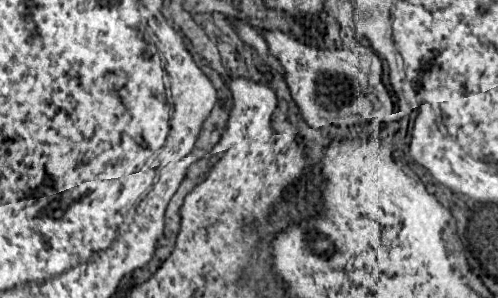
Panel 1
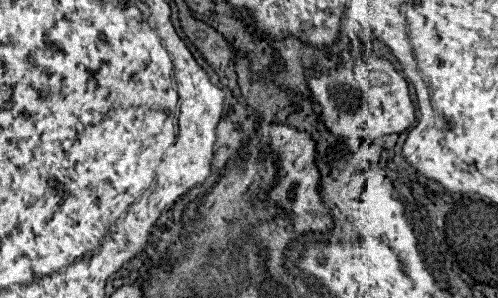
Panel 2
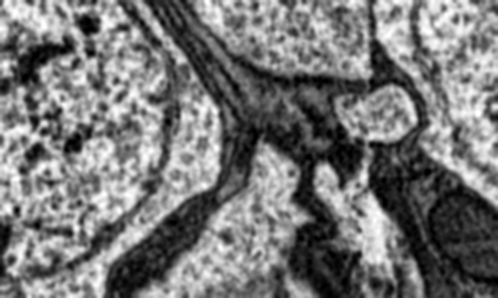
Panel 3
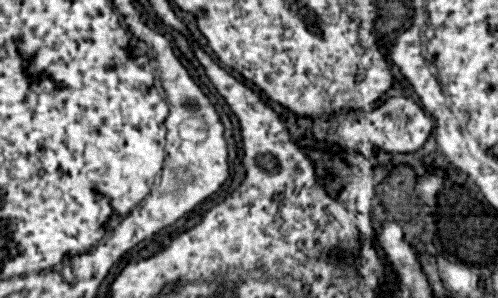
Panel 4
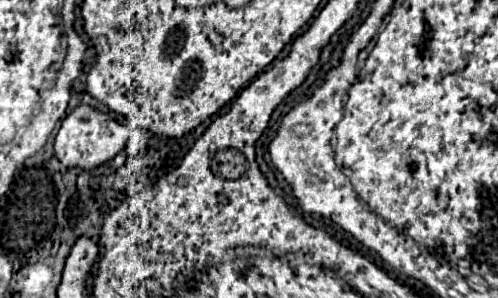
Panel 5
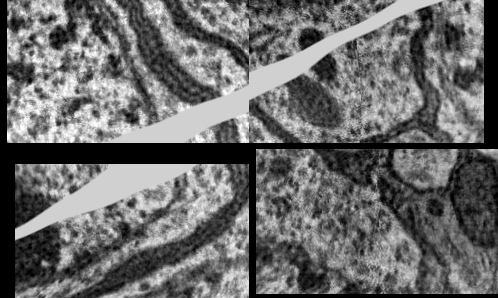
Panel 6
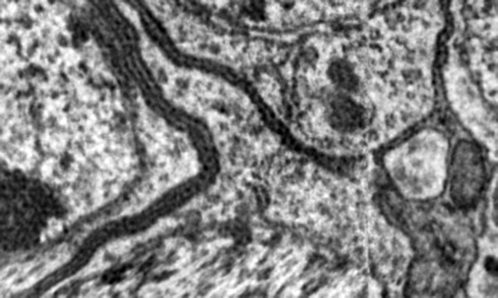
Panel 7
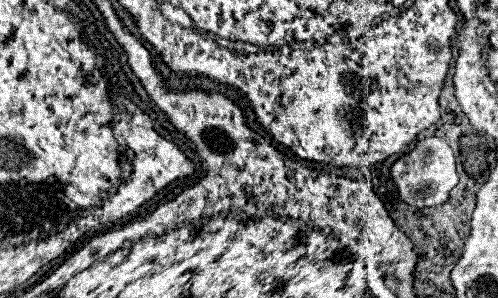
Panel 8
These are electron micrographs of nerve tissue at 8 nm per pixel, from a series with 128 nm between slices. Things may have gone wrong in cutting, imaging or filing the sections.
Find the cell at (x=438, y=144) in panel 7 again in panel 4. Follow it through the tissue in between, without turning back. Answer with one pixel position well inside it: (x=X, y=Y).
(x=399, y=126)

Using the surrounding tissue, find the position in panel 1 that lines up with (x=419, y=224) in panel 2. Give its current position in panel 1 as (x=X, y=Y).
(x=429, y=221)

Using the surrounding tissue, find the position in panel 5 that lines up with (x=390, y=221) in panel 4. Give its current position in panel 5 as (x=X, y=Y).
(x=107, y=221)

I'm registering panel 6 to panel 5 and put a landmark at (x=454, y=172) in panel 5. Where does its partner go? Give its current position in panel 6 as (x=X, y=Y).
(x=52, y=175)

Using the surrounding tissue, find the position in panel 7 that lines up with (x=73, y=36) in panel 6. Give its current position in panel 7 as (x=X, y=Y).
(x=70, y=49)

